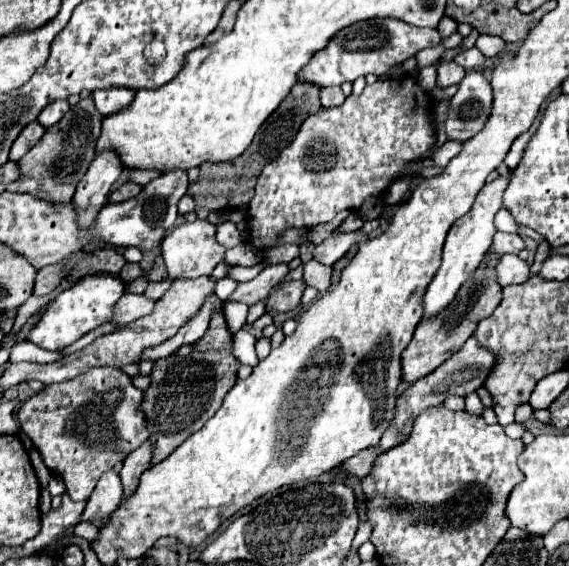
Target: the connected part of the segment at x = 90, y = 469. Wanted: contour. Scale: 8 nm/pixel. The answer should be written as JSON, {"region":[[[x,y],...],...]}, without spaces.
{"region":[[[89,368],[87,372],[45,386],[43,392],[27,398],[19,412],[21,430],[39,450],[45,466],[65,482],[71,500],[87,500],[107,470],[123,462],[129,452],[147,440],[147,424],[139,412],[143,392],[117,368]]]}

